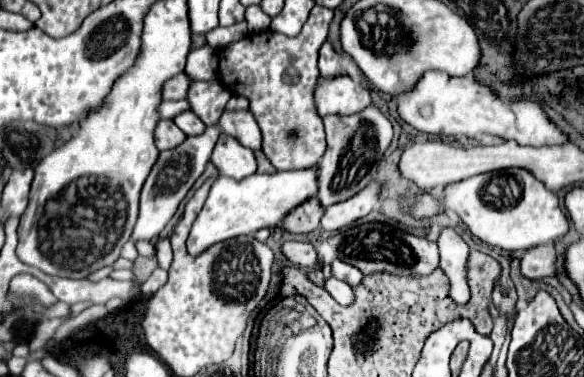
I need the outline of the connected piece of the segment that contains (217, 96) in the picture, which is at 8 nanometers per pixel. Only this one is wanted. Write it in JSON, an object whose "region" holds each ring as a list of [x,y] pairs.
{"region":[[[217,79],[193,81],[187,95],[191,109],[201,117],[205,125],[213,125],[219,121],[229,97],[231,97],[231,91],[223,87]]]}

